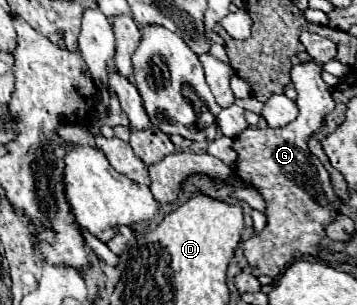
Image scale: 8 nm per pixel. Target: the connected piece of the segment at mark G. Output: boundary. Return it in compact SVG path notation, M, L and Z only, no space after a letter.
M301 33L301 43L315 61L299 63L291 69L291 81L297 91L297 119L281 129L247 127L245 131L241 131L241 135L233 139L233 149L237 151L235 175L255 187L267 203L265 229L243 243L247 263L255 277L277 277L283 267L295 257L319 257L319 245L325 239L325 227L335 221L341 207L341 199L331 185L327 169L307 149L307 141L313 133L321 129L325 115L331 113L335 107L331 89L321 79L323 69L319 67L319 63L335 59L337 47L329 39L311 33Z

